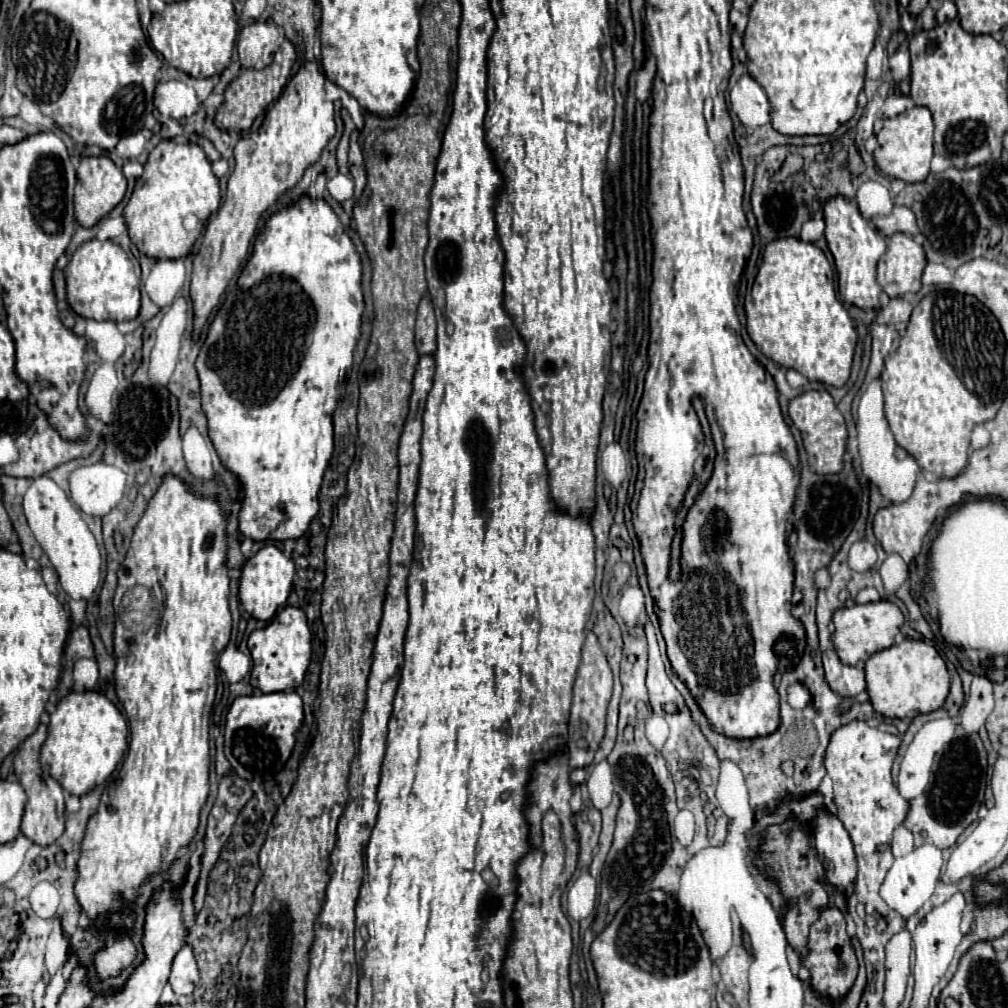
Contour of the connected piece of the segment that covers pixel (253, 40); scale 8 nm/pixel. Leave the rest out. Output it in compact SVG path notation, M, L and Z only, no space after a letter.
M253 21L241 27L237 39L237 53L243 67L263 69L273 61L275 51L281 45L279 27L273 23Z

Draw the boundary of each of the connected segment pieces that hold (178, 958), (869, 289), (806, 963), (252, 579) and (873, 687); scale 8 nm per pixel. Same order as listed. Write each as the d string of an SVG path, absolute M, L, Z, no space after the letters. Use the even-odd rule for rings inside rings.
M185 945L173 959L169 985L173 987L175 995L191 995L197 979L199 979L199 971L197 971L193 951L189 945Z
M833 197L825 205L825 239L835 257L837 277L839 277L839 295L845 303L855 305L859 309L871 311L879 309L881 287L875 279L877 261L885 253L885 239L879 235L875 225L861 217L855 201L847 201L845 197Z
M827 907L821 911L819 919L811 925L809 941L807 941L807 957L801 959L803 967L811 973L811 989L819 993L819 997L831 997L833 1003L839 1003L853 987L857 977L857 957L851 945L851 937L845 931L845 917L839 909Z
M267 545L267 547L259 549L243 565L243 573L241 573L241 581L239 581L239 599L241 599L243 609L259 621L273 619L277 609L281 605L285 605L285 601L289 597L293 575L295 575L293 561L289 557L285 557L275 545Z
M905 639L899 645L873 653L865 663L867 693L873 709L883 717L913 719L919 713L931 713L945 703L949 695L949 671L933 645Z

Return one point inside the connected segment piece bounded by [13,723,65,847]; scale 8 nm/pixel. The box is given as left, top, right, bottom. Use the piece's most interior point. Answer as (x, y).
(43, 822)

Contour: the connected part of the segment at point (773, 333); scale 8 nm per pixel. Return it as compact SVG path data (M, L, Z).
M795 237L771 241L763 251L763 263L755 277L751 297L753 307L747 311L747 333L765 357L783 367L799 371L809 381L821 381L833 387L843 387L847 383L857 343L857 331L847 309L835 295L833 269L825 253L817 245L805 243Z

